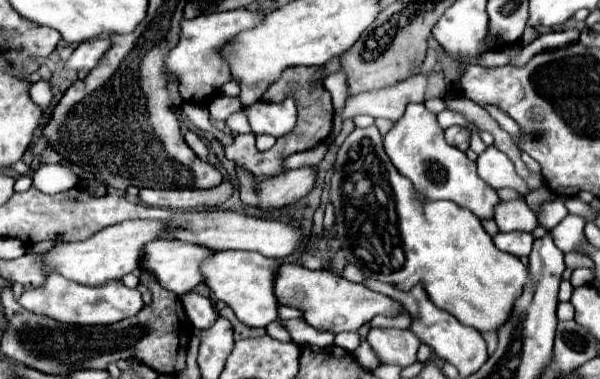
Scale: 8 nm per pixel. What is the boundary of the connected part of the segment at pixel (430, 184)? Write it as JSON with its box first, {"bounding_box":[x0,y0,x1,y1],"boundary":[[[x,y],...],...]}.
{"bounding_box":[383,104,501,220],"boundary":[[[407,104],[405,114],[383,138],[383,148],[399,174],[407,176],[423,198],[451,200],[457,206],[475,212],[479,220],[491,220],[495,216],[493,210],[501,202],[497,192],[481,182],[475,162],[471,162],[461,150],[445,142],[443,128],[437,124],[435,114],[431,114],[423,104]]]}

